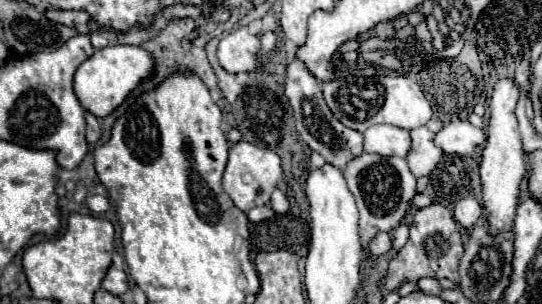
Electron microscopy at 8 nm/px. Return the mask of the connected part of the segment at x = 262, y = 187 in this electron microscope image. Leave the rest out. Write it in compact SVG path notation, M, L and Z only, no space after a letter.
M239 141L229 147L229 161L223 173L223 189L233 199L235 207L239 207L243 213L249 213L249 209L269 203L269 197L279 185L281 175L281 159L277 153L271 149L259 149L247 141Z

